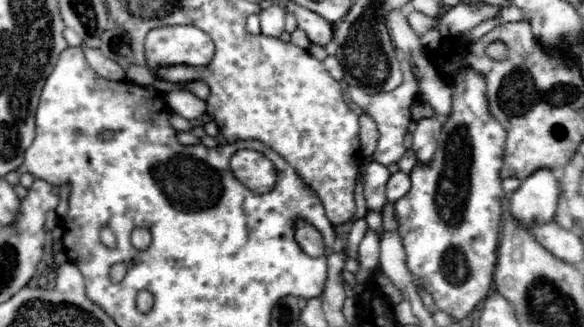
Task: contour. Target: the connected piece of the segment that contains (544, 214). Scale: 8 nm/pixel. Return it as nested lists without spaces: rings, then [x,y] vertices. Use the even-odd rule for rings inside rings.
[[[540,169],[512,193],[508,211],[524,223],[524,227],[532,229],[532,223],[548,223],[554,219],[558,205],[558,181],[550,169]]]

